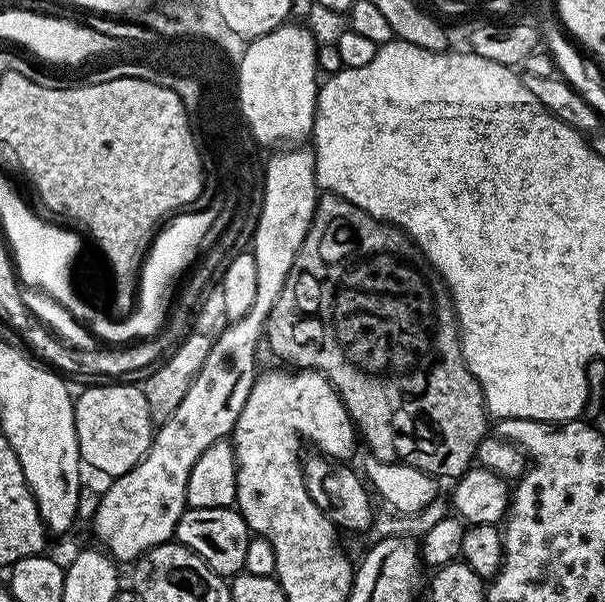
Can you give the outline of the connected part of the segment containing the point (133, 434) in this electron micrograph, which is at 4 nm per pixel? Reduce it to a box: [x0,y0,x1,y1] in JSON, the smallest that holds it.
[75,384,153,480]

